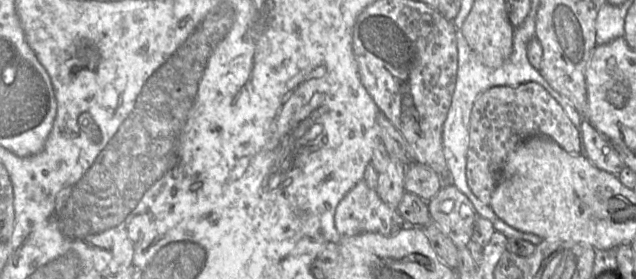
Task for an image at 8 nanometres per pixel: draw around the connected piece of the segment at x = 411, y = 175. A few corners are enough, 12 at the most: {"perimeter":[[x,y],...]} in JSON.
{"perimeter":[[428,165],[407,166],[406,192],[429,201],[443,185]]}

